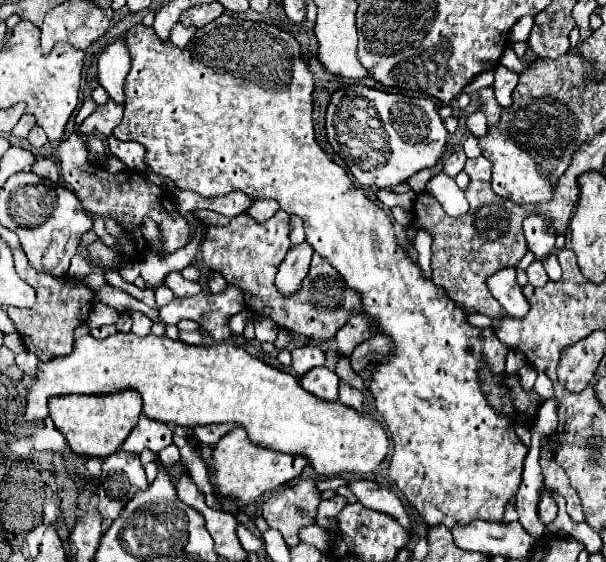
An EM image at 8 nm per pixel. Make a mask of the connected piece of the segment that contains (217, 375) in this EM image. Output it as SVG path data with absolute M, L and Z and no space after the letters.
M116 333L106 339L94 339L84 335L74 341L72 353L64 357L54 357L40 363L34 373L34 383L26 393L26 421L46 419L48 399L58 395L112 395L120 391L134 389L142 395L142 413L148 419L162 423L196 427L212 423L236 423L242 425L252 443L264 445L274 451L304 455L318 475L336 477L342 473L372 473L388 455L388 437L382 425L370 415L342 405L340 401L322 401L300 387L296 377L278 371L260 359L246 353L242 347L228 343L214 345L186 345L182 341L172 341L168 337L158 337L154 333L138 337L134 333Z

